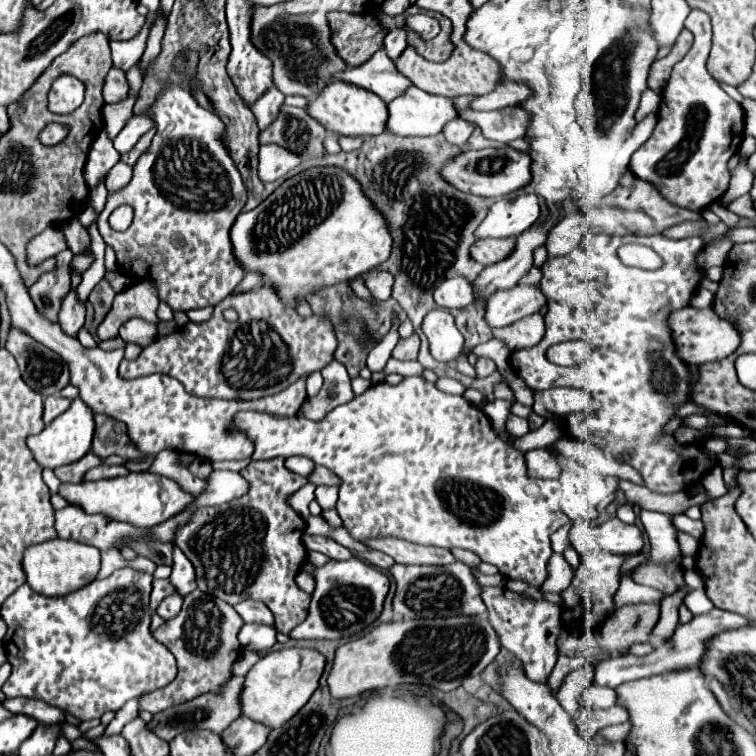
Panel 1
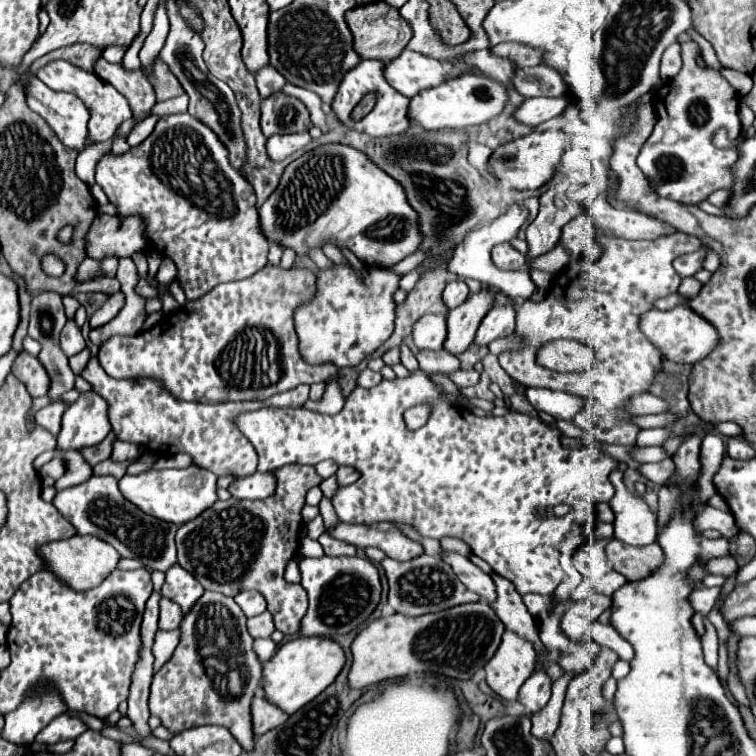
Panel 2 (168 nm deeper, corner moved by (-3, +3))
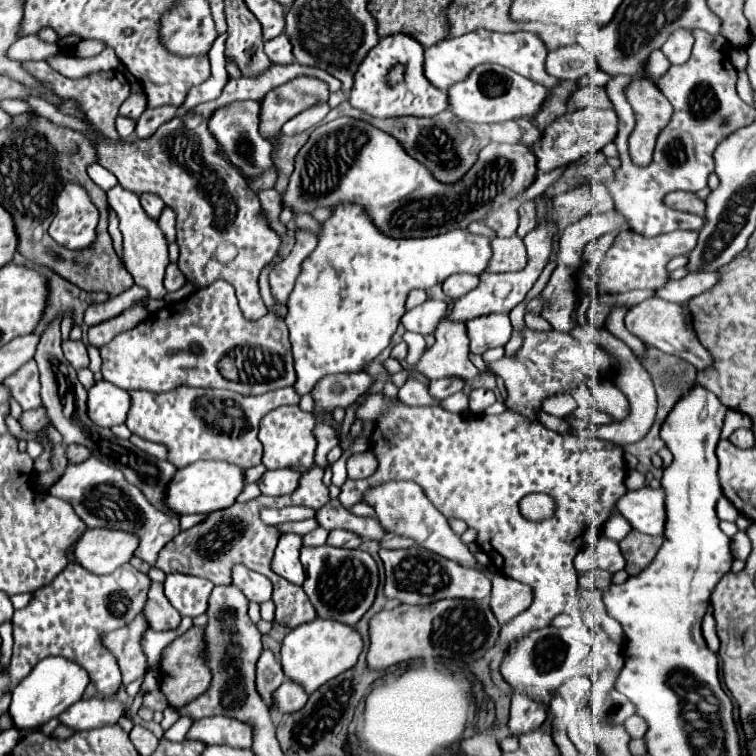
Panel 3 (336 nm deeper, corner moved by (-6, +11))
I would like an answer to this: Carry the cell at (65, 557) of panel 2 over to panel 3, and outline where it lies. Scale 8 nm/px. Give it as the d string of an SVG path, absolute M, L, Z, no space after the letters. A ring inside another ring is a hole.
M88 529L76 545L76 561L90 573L104 575L130 561L140 537L110 529Z

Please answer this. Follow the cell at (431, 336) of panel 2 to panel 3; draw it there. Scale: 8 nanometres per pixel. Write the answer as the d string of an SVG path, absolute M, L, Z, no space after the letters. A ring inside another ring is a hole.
M428 299L426 303L410 309L404 313L402 317L402 325L408 331L416 331L422 335L428 335L436 329L440 317L444 317L448 313L448 303L446 301L432 301Z

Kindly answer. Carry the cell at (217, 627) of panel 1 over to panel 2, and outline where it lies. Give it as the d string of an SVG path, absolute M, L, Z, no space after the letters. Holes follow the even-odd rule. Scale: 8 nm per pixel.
M205 591L197 599L197 605L193 605L193 609L189 609L185 619L181 621L179 645L177 645L173 657L153 677L151 697L149 697L151 715L157 715L171 733L179 733L189 727L211 723L211 725L227 727L233 733L233 737L243 745L243 749L253 747L255 735L251 731L249 705L251 705L255 691L261 687L261 665L253 651L253 637L247 633L245 621L247 621L247 617L241 613L241 609L237 607L237 603L231 597L225 597L225 595L213 593L213 591ZM233 673L237 675L237 683L235 683L237 687L227 689L227 683L223 683L223 681L229 679L229 675L233 675Z

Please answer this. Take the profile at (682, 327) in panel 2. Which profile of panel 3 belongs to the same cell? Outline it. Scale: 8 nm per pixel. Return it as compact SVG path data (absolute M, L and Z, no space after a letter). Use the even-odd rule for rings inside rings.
M650 297L650 299L642 301L640 305L634 305L632 309L628 309L628 313L624 317L624 323L626 323L626 329L632 335L636 335L640 341L644 341L648 347L656 347L664 353L678 355L678 357L686 359L688 363L692 363L698 371L704 371L704 369L714 365L712 355L698 341L696 331L690 325L690 319L688 319L688 313L686 313L684 305L668 303L668 301Z

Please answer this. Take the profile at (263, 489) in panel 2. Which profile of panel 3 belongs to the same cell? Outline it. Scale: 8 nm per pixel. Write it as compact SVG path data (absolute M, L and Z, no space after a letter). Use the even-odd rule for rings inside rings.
M274 469L274 471L266 471L258 485L264 495L272 495L272 497L290 495L296 491L300 475L302 473L298 469Z

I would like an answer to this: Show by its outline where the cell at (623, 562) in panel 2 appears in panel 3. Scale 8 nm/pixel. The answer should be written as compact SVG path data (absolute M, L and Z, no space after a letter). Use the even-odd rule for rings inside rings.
M632 531L626 539L622 539L620 549L626 559L626 573L638 575L640 571L644 571L644 567L648 567L648 563L652 563L652 559L656 557L662 543L664 537L648 537L636 531Z

